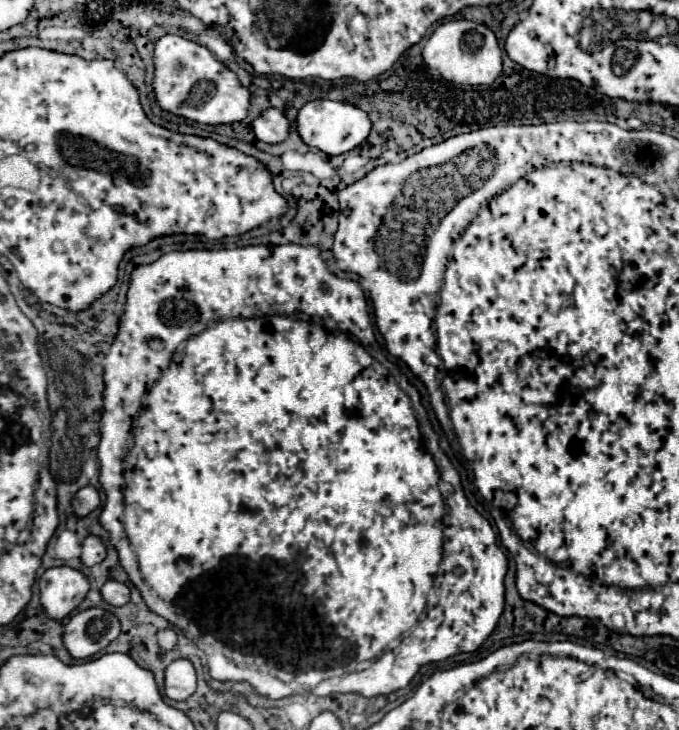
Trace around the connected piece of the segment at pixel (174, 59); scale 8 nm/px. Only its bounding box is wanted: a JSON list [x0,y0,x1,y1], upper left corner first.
[153,35,251,125]

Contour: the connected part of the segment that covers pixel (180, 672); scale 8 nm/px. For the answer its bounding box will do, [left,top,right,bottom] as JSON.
[165,659,197,701]

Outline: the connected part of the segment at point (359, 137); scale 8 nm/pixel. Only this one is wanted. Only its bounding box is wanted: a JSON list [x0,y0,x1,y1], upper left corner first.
[297,99,371,155]

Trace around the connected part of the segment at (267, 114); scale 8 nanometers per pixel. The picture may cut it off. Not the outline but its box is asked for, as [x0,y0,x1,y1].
[253,109,291,143]

